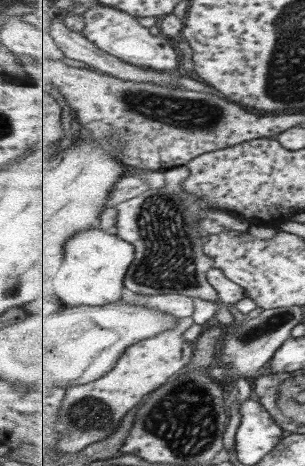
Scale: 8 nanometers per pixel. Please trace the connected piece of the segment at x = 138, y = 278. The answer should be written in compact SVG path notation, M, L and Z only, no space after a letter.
M188 165L171 168L165 171L164 188L150 188L142 195L118 205L116 234L135 247L135 260L128 270L125 285L127 289L142 295L180 294L218 301L221 305L222 300L207 277L216 261L204 254L206 236L200 229L200 219L221 210L182 186L190 173Z

